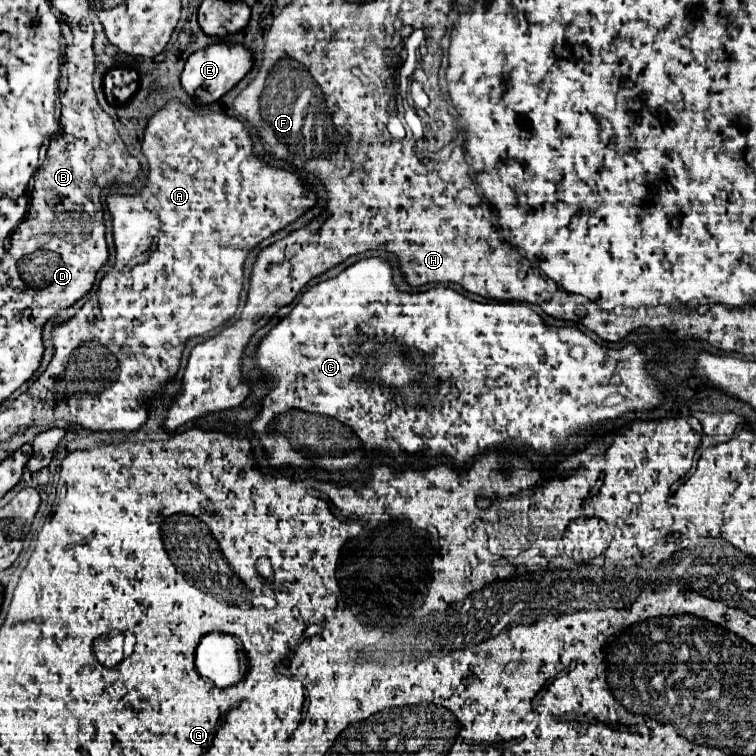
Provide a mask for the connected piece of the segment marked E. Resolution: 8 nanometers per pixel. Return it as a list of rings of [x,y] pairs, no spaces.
[[[212,44],[194,52],[182,72],[182,88],[196,98],[200,104],[212,104],[220,100],[228,90],[232,90],[254,66],[252,50],[242,44]]]

